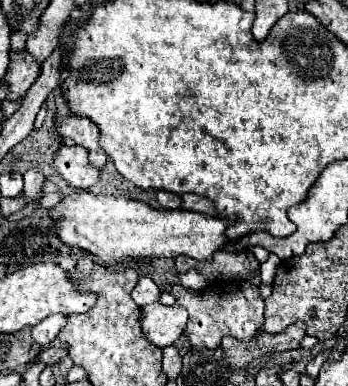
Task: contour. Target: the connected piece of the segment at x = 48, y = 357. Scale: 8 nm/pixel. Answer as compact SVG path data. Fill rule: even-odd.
M46 347L38 353L36 361L42 361L46 365L54 365L54 363L62 361L62 357L66 357L66 347Z

